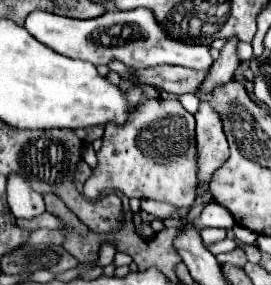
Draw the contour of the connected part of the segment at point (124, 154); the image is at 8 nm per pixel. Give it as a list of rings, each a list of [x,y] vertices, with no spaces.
[[[176,98],[146,100],[136,106],[128,124],[120,128],[108,124],[104,128],[98,168],[92,168],[92,176],[84,184],[84,196],[94,200],[104,190],[120,190],[128,198],[150,198],[176,208],[194,204],[198,192],[194,116]]]

